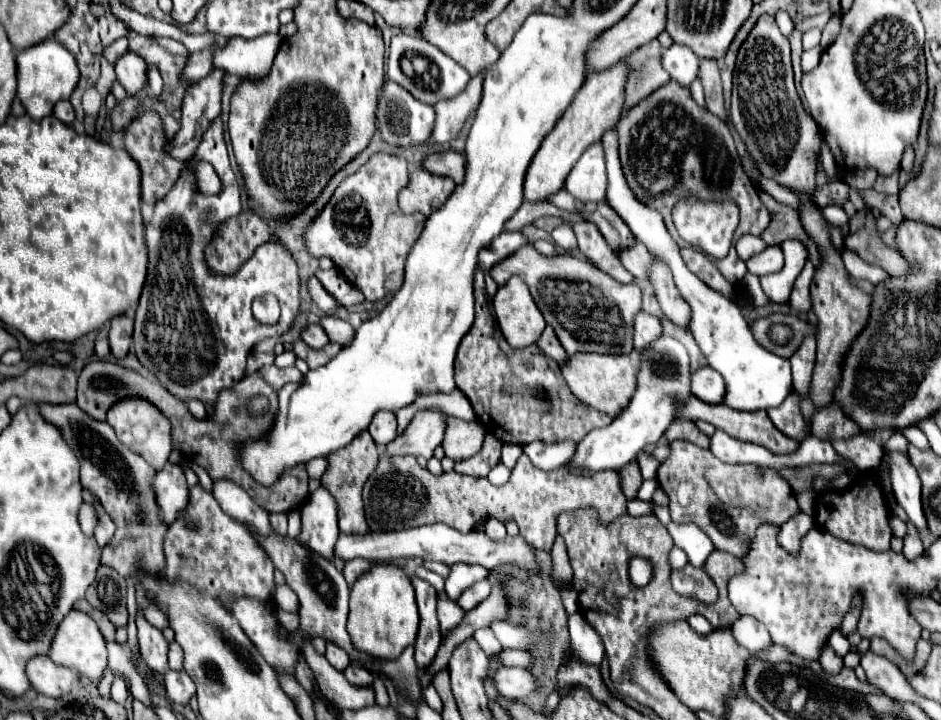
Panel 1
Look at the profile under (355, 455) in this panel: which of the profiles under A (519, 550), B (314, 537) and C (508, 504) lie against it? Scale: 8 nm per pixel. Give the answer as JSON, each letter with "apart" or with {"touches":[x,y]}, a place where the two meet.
{"A":{"touches":[355,534]},"B":{"touches":[337,505]},"C":{"touches":[362,493]}}

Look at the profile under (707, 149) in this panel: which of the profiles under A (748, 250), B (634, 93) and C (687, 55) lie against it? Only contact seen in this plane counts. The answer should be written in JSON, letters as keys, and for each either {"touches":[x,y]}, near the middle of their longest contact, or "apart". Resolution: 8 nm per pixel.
{"A":{"touches":[747,233]},"B":{"touches":[646,95]},"C":{"touches":[679,84]}}

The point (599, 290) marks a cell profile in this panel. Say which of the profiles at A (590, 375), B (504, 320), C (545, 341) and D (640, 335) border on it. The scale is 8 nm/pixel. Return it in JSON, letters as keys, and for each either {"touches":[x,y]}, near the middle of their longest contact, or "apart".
{"A":{"touches":[601,353]},"B":{"touches":[530,294]},"C":{"touches":[558,339]},"D":{"touches":[633,329]}}

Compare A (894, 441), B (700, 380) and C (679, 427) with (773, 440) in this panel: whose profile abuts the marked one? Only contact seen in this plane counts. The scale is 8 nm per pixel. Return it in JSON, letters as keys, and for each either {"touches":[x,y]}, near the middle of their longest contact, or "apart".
{"A":"apart","B":{"touches":[704,401]},"C":{"touches":[686,418]}}

